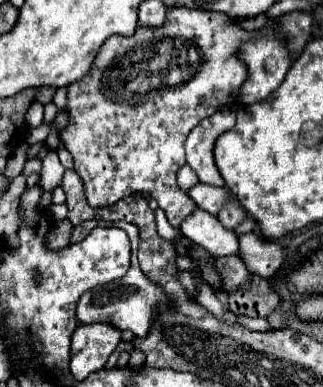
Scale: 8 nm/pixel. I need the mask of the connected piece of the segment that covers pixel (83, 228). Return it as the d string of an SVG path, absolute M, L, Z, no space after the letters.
M83 221L83 223L79 223L75 229L73 229L73 235L71 235L71 243L77 243L77 241L81 241L91 229L95 229L97 225L101 225L101 221Z

